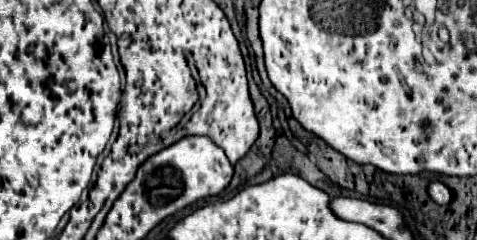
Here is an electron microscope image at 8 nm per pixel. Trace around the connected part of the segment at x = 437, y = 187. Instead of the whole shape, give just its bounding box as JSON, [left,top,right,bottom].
[428,181,452,205]

